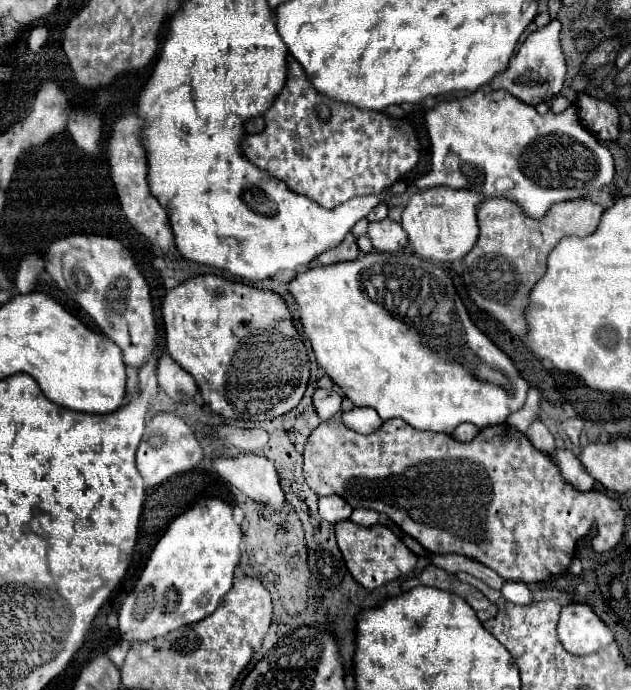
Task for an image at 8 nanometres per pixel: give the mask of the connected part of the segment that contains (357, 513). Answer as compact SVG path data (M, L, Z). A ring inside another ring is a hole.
M363 507L353 509L351 521L357 521L357 525L365 525L365 527L371 527L371 525L387 525L387 527L393 527L387 515L377 513L373 509L363 509Z

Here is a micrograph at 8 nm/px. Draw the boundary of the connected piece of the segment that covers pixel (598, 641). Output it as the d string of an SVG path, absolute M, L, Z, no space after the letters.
M585 603L565 605L557 625L559 641L573 655L589 655L613 641L611 629Z

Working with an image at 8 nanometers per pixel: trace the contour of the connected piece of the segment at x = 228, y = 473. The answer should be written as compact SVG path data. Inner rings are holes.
M257 453L219 455L213 459L213 471L227 483L241 489L257 503L271 505L275 509L285 505L285 497L279 485L273 463Z

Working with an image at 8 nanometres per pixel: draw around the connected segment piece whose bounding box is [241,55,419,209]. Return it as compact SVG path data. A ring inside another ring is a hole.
M291 55L287 61L287 83L275 105L265 113L265 131L257 135L247 135L241 145L245 157L253 165L285 181L285 185L293 193L305 195L325 209L333 209L353 197L379 195L415 167L415 163L419 161L419 141L415 137L413 125L407 119L391 119L379 111L355 111L355 106L351 104L336 102L319 95L319 91L311 87L307 75L303 75L303 67L299 67L299 63L295 63ZM317 103L327 103L331 107L329 121L321 121L315 115Z

